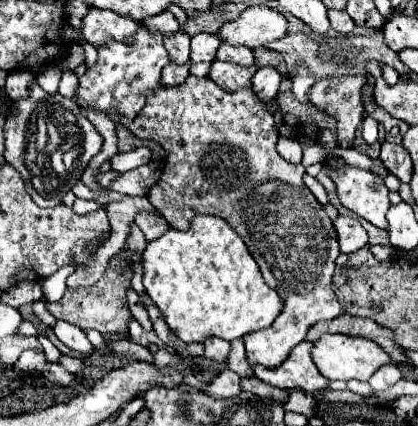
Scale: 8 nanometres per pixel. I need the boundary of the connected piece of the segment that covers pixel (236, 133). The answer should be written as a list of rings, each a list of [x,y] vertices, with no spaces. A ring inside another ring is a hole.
[[[188,76],[184,84],[160,88],[154,96],[150,96],[138,120],[130,124],[130,132],[144,140],[156,140],[168,150],[166,176],[162,176],[162,184],[158,184],[158,188],[154,188],[154,192],[148,196],[152,206],[164,214],[168,224],[174,228],[188,228],[192,216],[196,214],[222,216],[246,242],[250,254],[264,274],[266,284],[284,298],[286,306],[272,326],[244,336],[246,358],[250,366],[260,364],[266,368],[278,368],[288,358],[292,348],[304,340],[306,330],[312,324],[318,320],[332,320],[344,312],[332,286],[336,268],[334,260],[340,256],[334,224],[324,206],[306,188],[302,180],[306,168],[302,164],[290,164],[278,154],[276,144],[280,134],[276,120],[272,112],[268,112],[266,104],[252,92],[252,88],[228,92],[218,88],[218,84],[210,78]]]

